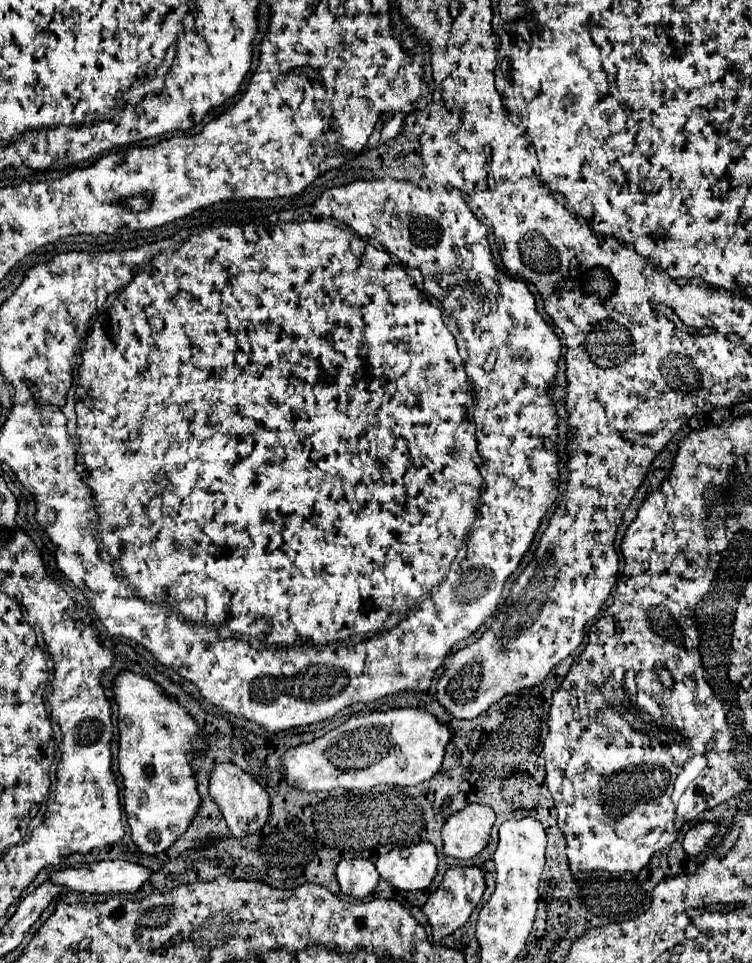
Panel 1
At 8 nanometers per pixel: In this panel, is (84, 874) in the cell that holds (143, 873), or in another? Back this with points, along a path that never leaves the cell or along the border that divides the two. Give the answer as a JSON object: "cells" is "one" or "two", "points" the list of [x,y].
{"cells":"one","points":[[89,879]]}

